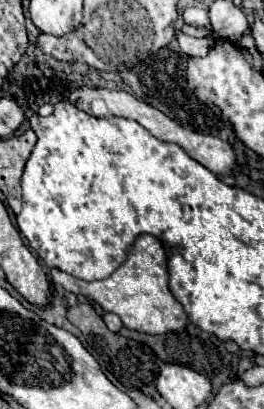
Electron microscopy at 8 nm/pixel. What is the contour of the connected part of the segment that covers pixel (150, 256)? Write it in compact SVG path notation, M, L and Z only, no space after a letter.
M138 236L132 248L128 250L126 260L116 268L114 274L110 274L104 280L84 282L56 268L50 270L50 276L54 286L60 286L72 294L82 294L94 304L98 304L104 312L118 314L122 324L130 330L146 332L146 334L164 334L164 332L182 330L188 324L184 308L176 302L172 292L168 290L166 252L156 236Z

